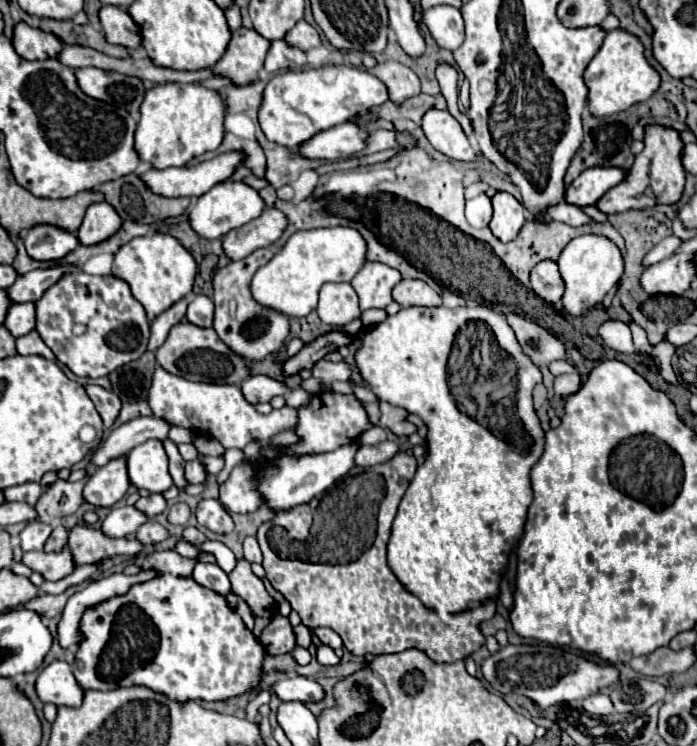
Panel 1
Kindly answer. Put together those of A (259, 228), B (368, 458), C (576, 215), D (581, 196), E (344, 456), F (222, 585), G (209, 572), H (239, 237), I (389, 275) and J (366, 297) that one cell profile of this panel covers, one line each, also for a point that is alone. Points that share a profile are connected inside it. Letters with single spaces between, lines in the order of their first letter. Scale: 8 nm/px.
A H
B
C
D
E
F G
I J

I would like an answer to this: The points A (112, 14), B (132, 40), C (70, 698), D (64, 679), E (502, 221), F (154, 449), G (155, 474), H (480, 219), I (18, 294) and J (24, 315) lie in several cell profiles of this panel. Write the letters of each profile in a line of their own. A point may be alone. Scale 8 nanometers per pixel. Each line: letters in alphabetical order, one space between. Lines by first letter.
A B
C D
E
F G
H
I
J

